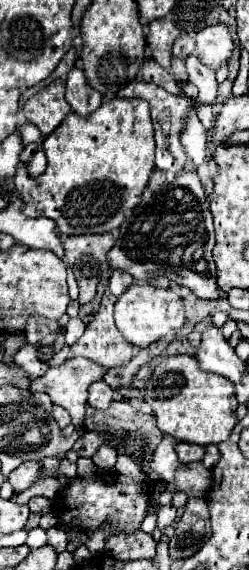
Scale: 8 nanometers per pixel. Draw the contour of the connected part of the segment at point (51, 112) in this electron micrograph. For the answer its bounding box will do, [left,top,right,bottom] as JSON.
[24,80,70,136]

